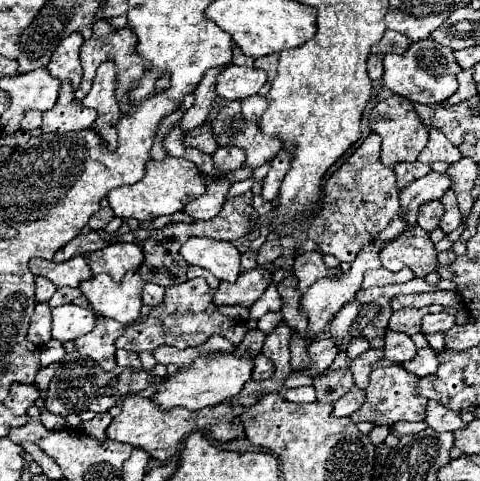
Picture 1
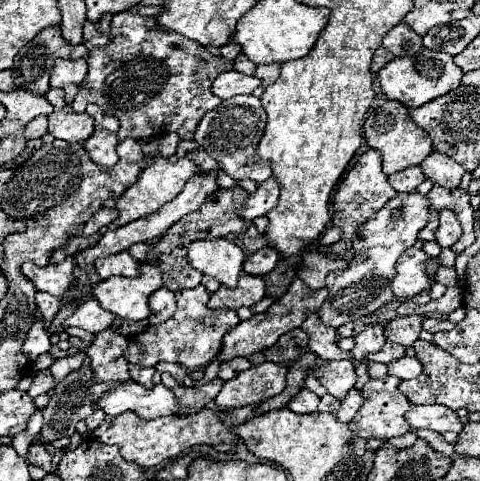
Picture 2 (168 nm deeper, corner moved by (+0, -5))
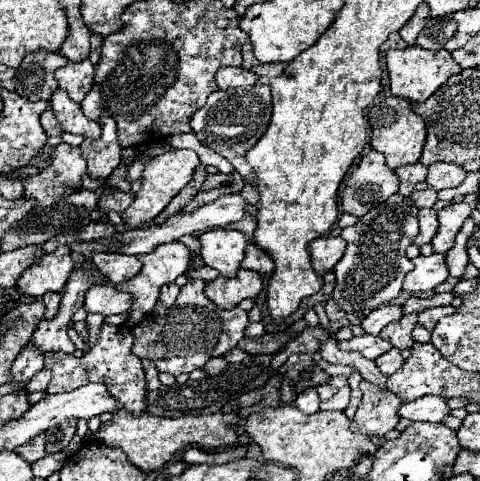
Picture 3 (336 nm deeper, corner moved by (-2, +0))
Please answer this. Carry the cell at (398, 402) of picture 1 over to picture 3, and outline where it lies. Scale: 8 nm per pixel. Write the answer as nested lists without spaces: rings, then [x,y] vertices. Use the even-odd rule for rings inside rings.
[[[361,382],[363,400],[351,420],[351,430],[365,436],[385,436],[399,422],[399,406],[403,404],[393,392],[379,390],[375,384]]]

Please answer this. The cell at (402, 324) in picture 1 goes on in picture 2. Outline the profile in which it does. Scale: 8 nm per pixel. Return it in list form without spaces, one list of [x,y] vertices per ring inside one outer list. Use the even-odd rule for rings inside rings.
[[[409,315],[409,317],[395,317],[393,321],[385,323],[385,339],[411,347],[419,333],[421,333],[421,321],[425,317],[423,315]]]

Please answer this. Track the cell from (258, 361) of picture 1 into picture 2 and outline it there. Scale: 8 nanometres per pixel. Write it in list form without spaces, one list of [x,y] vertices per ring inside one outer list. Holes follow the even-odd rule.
[[[271,361],[253,365],[251,369],[241,371],[235,379],[223,383],[223,389],[215,397],[215,405],[243,407],[275,397],[285,387],[285,373],[287,373],[285,367]]]

